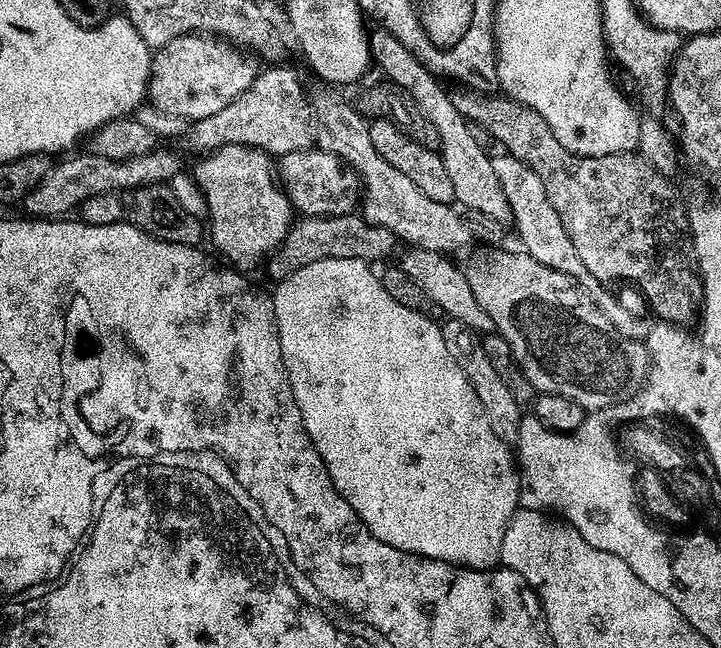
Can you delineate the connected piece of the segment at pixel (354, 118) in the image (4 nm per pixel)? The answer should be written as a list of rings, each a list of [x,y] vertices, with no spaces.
[[[328,90],[314,100],[314,120],[318,125],[318,144],[328,152],[339,156],[347,167],[356,171],[363,184],[362,215],[365,220],[377,226],[386,226],[405,245],[422,250],[434,250],[445,254],[460,252],[467,244],[473,243],[472,231],[468,228],[467,219],[455,212],[452,204],[434,202],[406,174],[401,174],[374,150],[368,133],[369,121],[361,116],[355,107],[352,108],[339,96],[339,91]]]

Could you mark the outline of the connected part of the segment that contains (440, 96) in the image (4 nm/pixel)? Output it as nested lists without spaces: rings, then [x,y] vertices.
[[[383,26],[371,33],[370,43],[375,65],[380,66],[391,83],[409,92],[426,118],[434,122],[440,135],[438,151],[444,160],[446,174],[450,174],[450,183],[454,186],[455,203],[465,204],[468,212],[490,214],[490,218],[498,218],[500,224],[507,225],[512,220],[512,211],[510,202],[506,202],[502,182],[498,182],[498,174],[494,174],[492,156],[482,146],[478,146],[477,140],[470,134],[471,123],[465,116],[458,114],[449,89],[444,89],[438,77],[426,66],[422,66],[422,62],[418,62],[418,58],[414,58],[414,54],[410,54],[410,50],[406,50],[406,46],[402,46],[402,42],[398,42],[398,38],[394,38],[394,34],[387,32]]]

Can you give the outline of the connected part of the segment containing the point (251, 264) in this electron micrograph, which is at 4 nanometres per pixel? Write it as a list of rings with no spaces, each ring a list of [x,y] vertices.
[[[231,144],[199,159],[190,175],[207,200],[210,240],[212,236],[217,250],[231,267],[251,273],[251,268],[258,267],[264,259],[265,263],[279,249],[294,223],[294,209],[280,186],[273,157],[245,144]]]

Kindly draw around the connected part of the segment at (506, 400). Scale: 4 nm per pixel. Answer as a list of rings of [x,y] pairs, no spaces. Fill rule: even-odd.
[[[445,319],[442,324],[442,338],[446,338],[446,350],[450,350],[450,354],[454,354],[454,362],[458,362],[458,366],[462,366],[466,378],[470,378],[470,382],[486,410],[490,430],[494,430],[494,434],[498,434],[498,438],[502,438],[505,444],[515,445],[520,433],[522,406],[516,401],[514,394],[510,394],[510,386],[506,386],[504,377],[498,374],[498,370],[494,370],[494,365],[491,364],[484,349],[481,333],[475,332],[473,328],[467,328],[465,324],[457,320]]]

